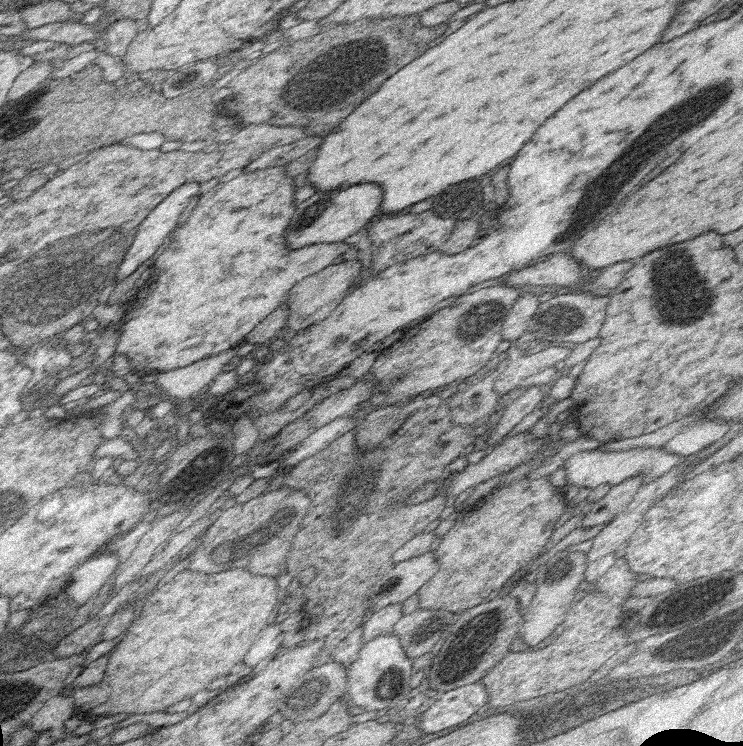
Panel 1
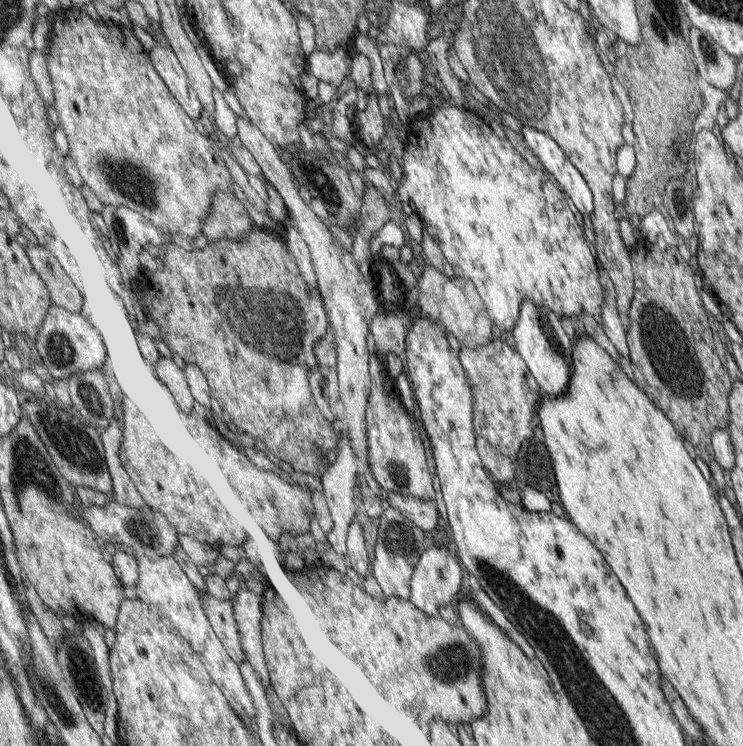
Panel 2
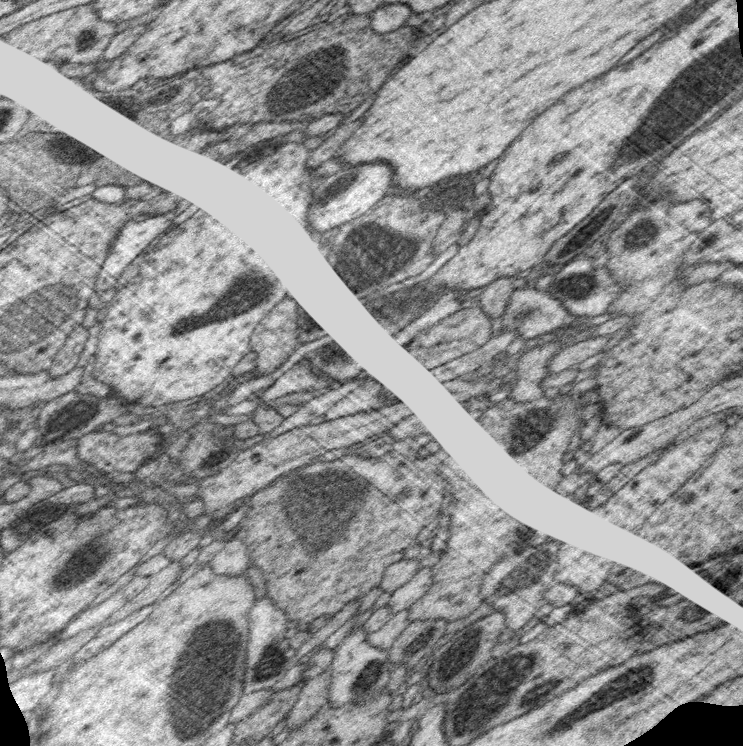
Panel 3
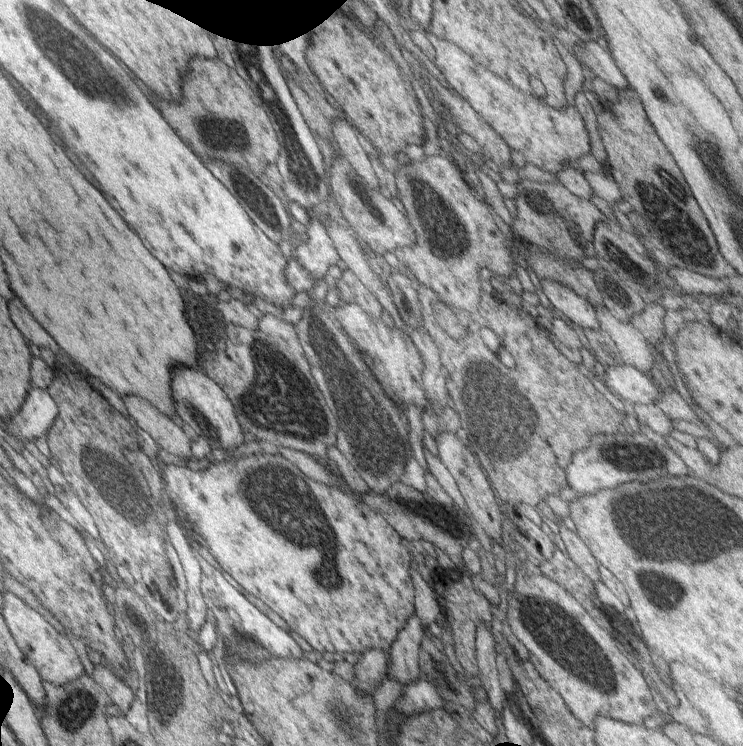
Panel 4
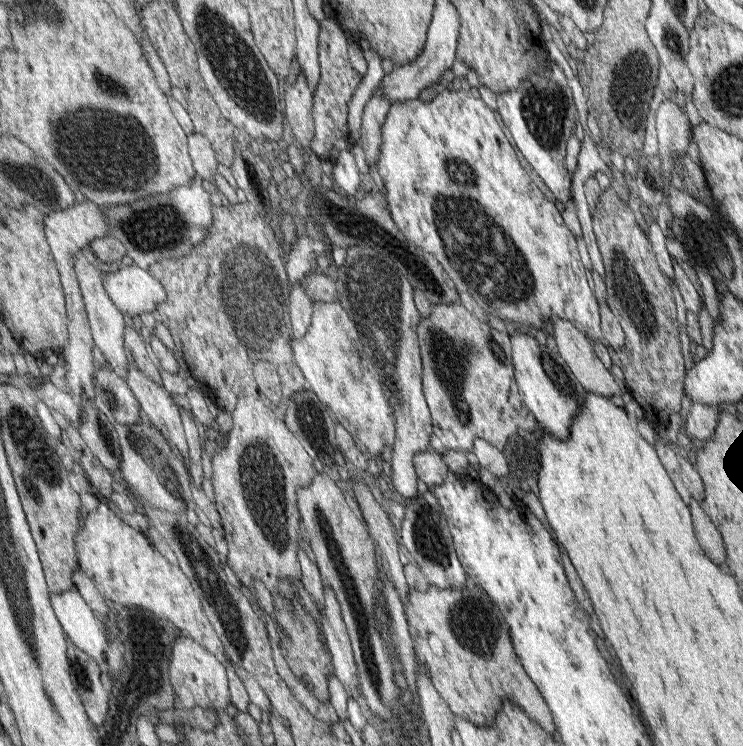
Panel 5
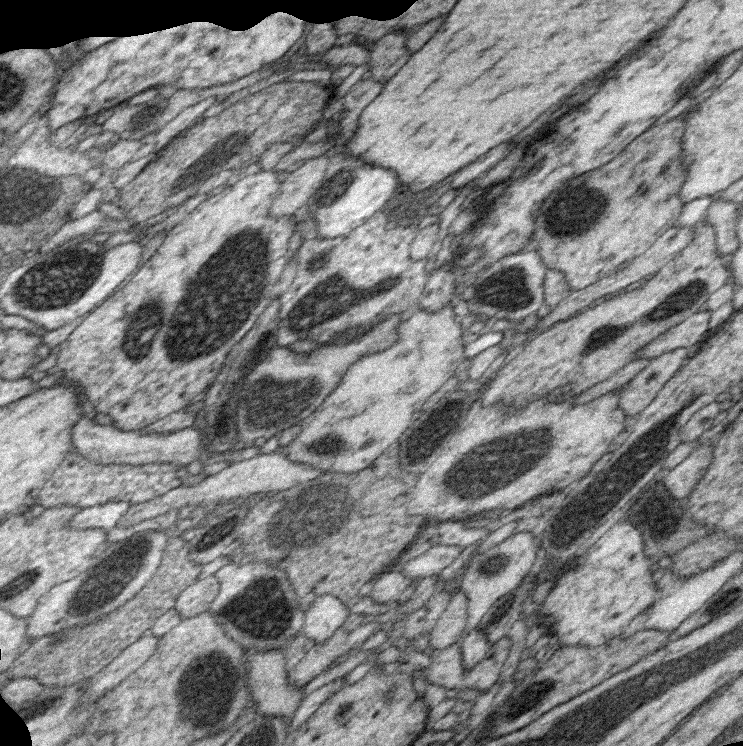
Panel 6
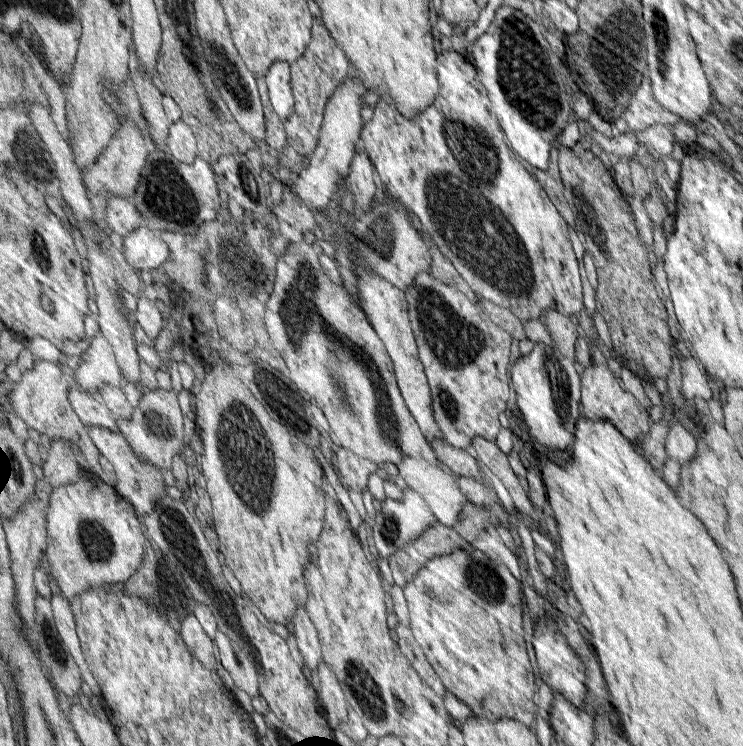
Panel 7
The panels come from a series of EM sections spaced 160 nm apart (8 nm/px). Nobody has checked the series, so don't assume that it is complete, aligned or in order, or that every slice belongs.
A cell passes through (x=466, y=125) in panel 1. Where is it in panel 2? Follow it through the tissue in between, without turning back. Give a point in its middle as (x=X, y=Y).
(x=628, y=476)

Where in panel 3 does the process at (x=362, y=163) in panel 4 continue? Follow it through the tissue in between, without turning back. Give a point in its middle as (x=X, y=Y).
(x=570, y=358)

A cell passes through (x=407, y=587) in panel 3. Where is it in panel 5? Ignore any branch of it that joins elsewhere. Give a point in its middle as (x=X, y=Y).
(x=158, y=407)

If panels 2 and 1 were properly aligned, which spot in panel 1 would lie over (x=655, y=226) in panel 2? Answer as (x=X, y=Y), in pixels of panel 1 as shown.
(x=196, y=116)

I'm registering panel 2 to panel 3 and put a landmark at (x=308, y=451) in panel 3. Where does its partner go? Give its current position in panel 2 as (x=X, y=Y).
(x=332, y=303)

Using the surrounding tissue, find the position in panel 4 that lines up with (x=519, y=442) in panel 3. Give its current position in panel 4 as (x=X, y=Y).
(x=449, y=234)

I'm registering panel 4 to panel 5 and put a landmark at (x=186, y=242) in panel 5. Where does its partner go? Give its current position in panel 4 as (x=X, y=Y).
(x=581, y=461)

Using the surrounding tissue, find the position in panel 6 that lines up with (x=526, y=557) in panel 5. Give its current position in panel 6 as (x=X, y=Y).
(x=515, y=180)

